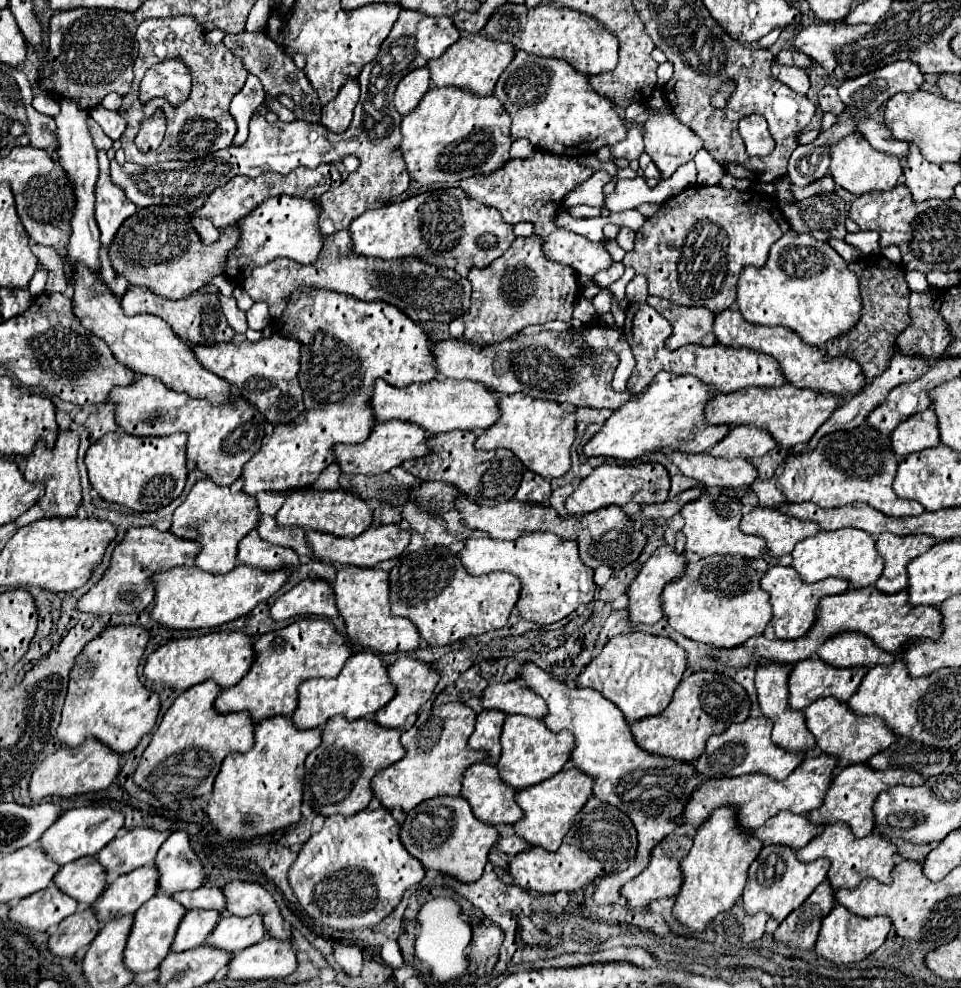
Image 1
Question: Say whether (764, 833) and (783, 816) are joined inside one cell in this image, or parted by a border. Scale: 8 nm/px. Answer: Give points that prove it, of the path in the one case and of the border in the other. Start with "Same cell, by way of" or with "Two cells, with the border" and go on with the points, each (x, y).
Same cell, by way of (777, 829)

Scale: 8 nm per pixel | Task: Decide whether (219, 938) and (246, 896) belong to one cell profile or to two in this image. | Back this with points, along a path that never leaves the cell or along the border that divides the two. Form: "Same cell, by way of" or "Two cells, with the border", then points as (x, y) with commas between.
Two cells, with the border (225, 914), (235, 915), (238, 917), (247, 917), (251, 914), (262, 912), (267, 932)

